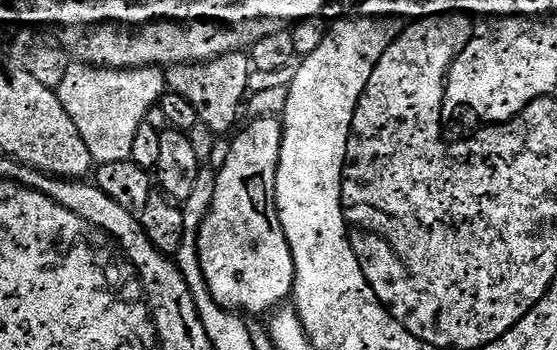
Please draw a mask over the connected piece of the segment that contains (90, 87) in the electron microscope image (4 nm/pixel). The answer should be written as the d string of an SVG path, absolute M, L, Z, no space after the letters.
M72 64L64 71L58 87L60 104L96 164L129 161L135 136L149 121L148 113L159 107L165 93L164 70L155 66L109 70Z

